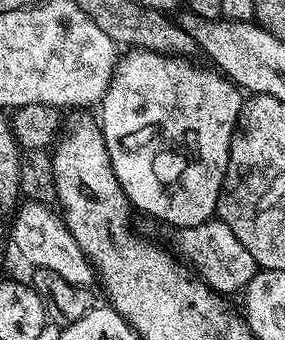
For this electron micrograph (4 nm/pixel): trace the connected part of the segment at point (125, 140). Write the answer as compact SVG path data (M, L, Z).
M128 50L119 57L119 65L115 71L115 76L109 82L108 89L105 92L102 103L98 108L98 123L104 132L104 141L106 150L110 154L110 162L122 190L126 194L129 204L137 213L145 212L148 216L153 216L156 220L165 220L166 223L172 224L176 228L193 228L199 224L207 224L213 219L216 211L216 203L220 197L220 192L216 188L216 140L204 136L202 130L216 128L210 118L210 110L220 110L220 108L240 108L242 103L241 89L237 88L227 76L211 67L199 68L196 62L183 56L163 56L157 52L146 52L143 50Z

